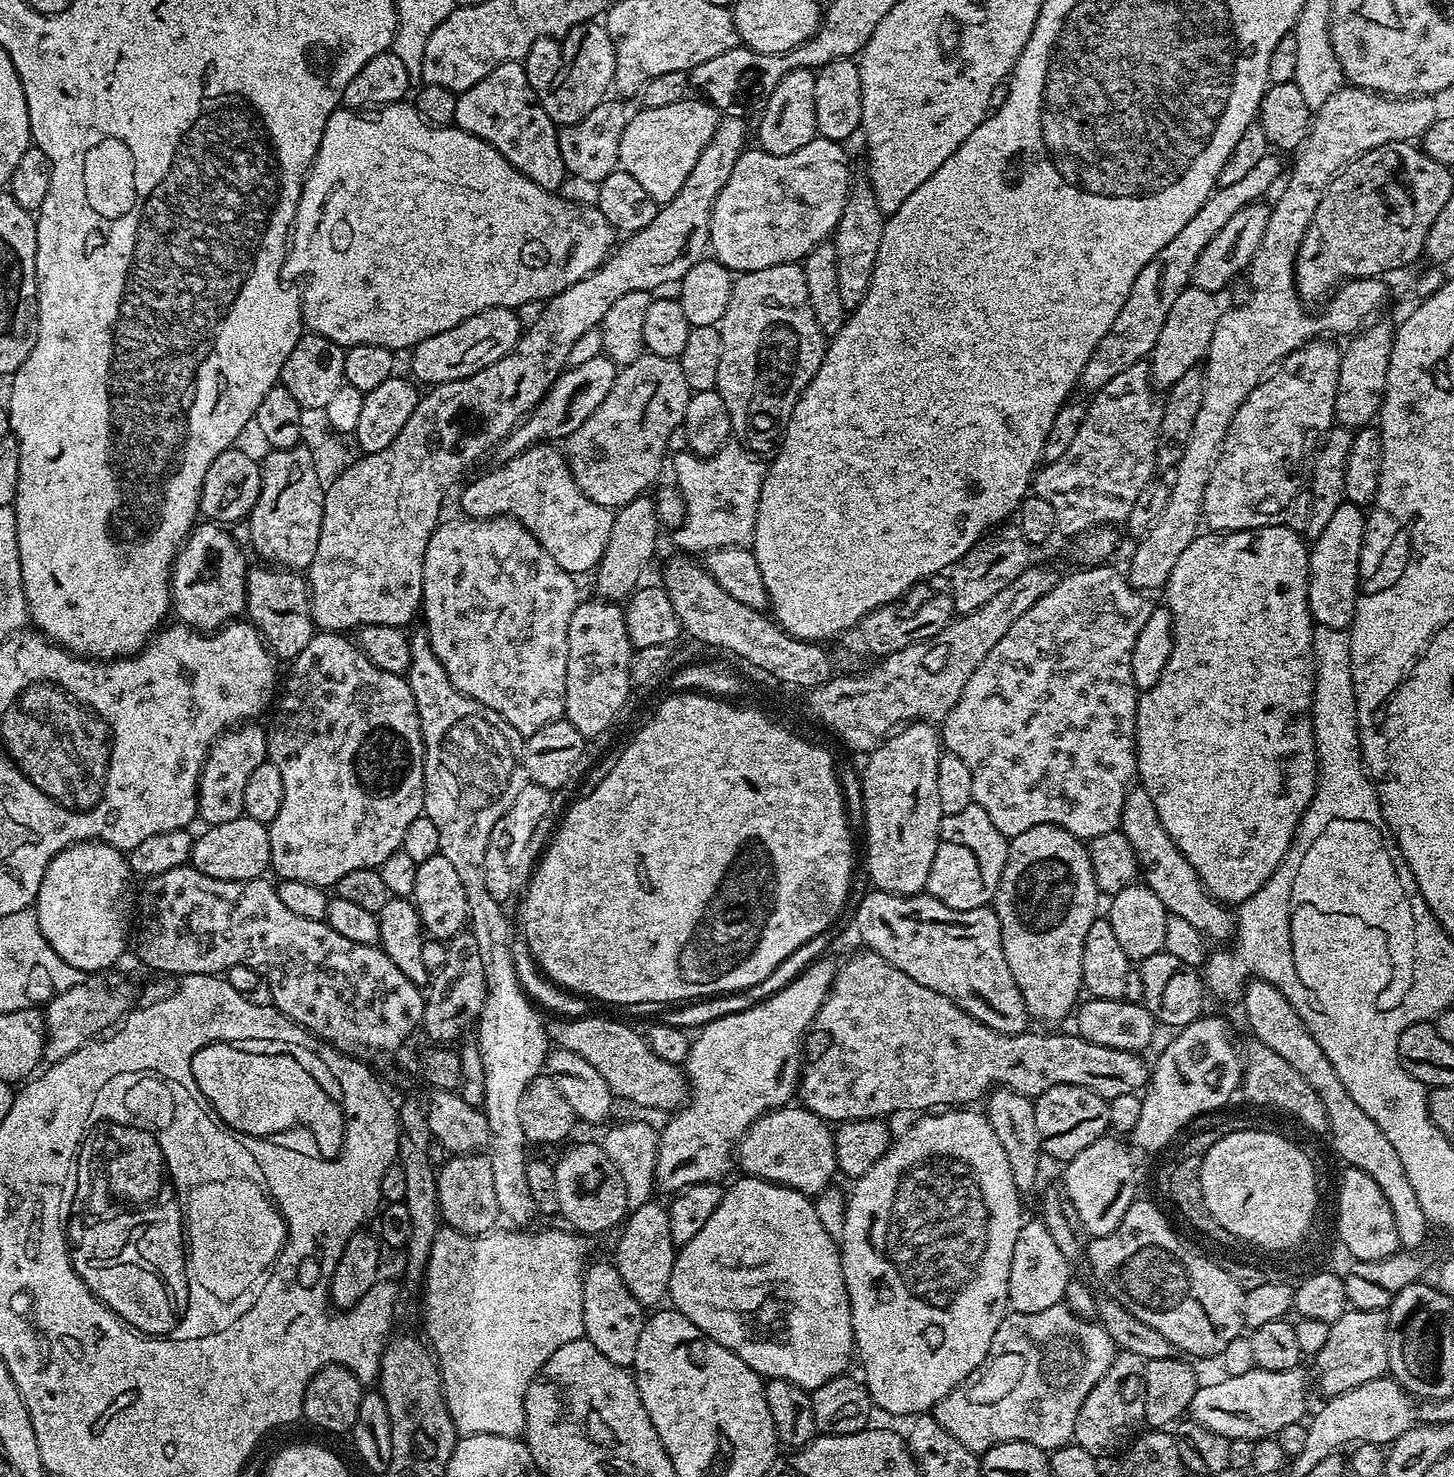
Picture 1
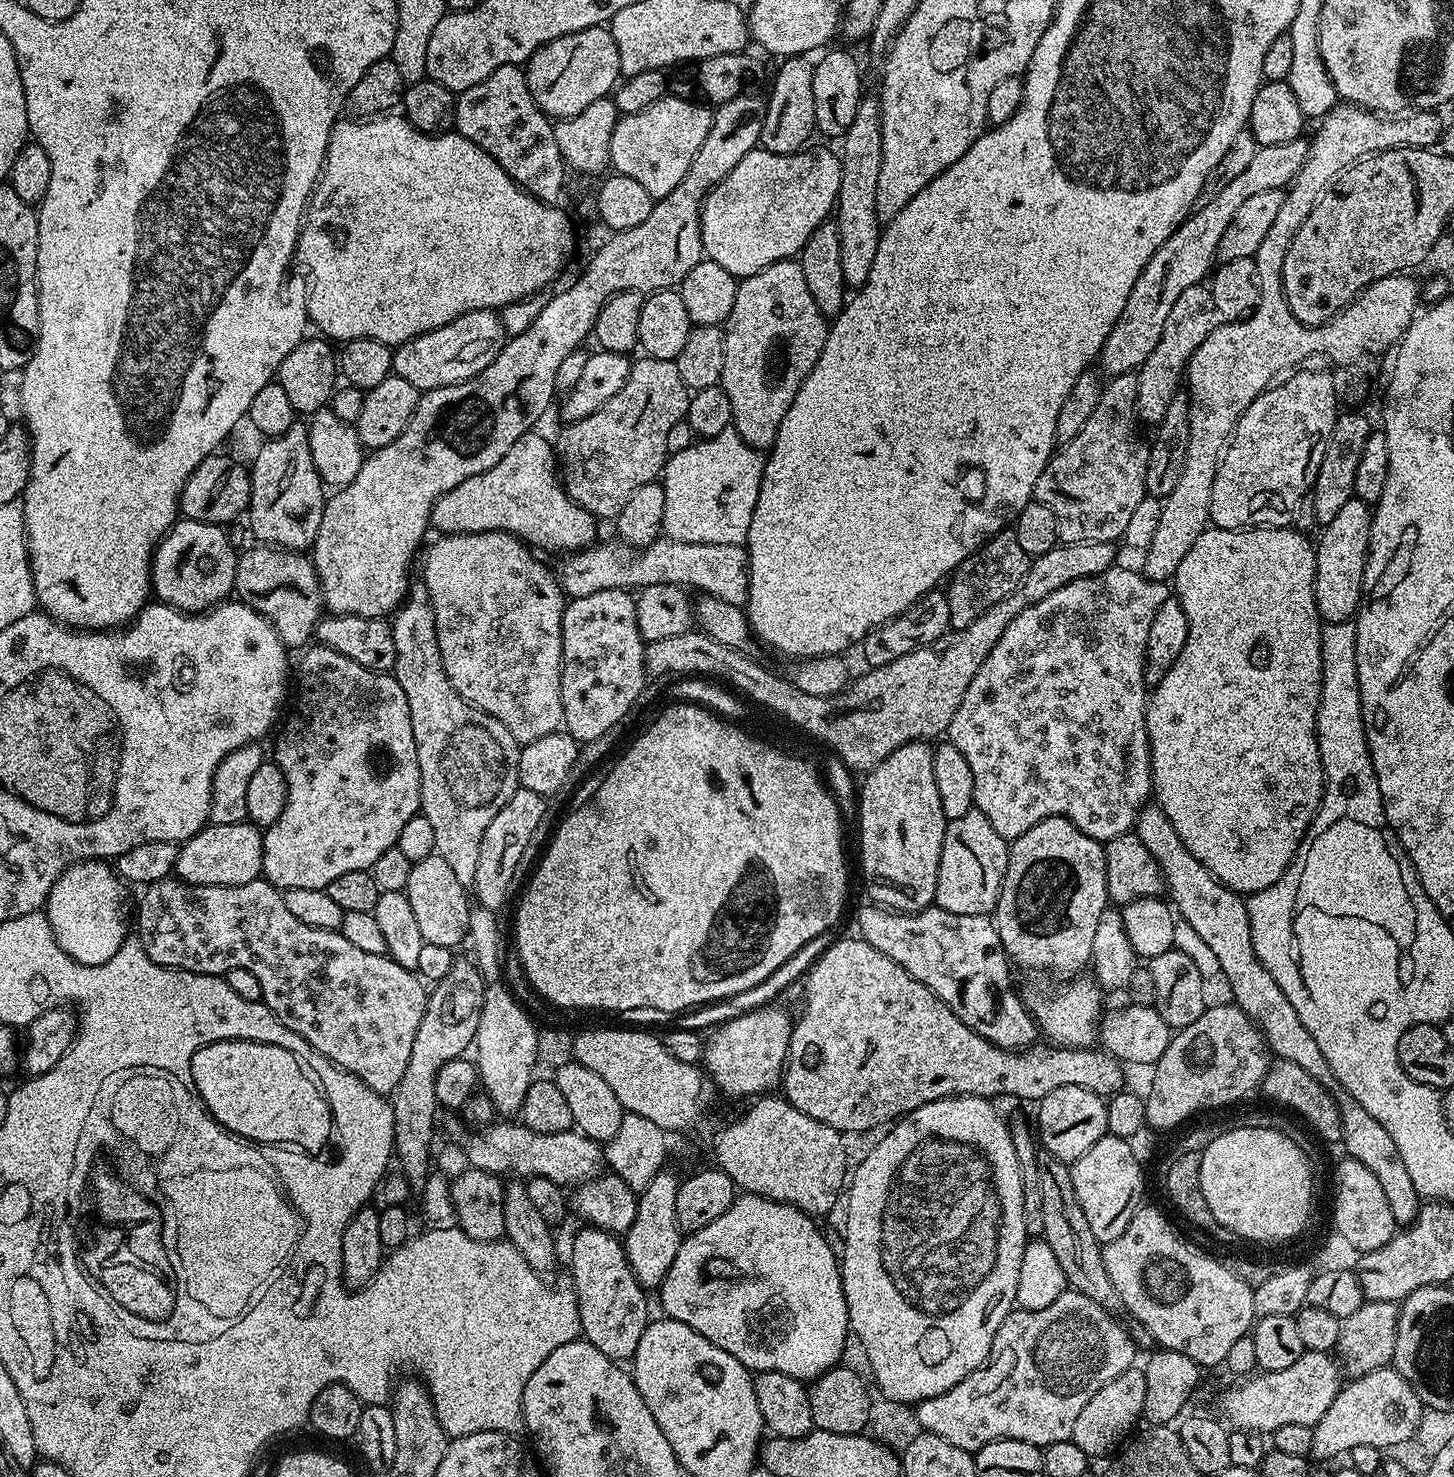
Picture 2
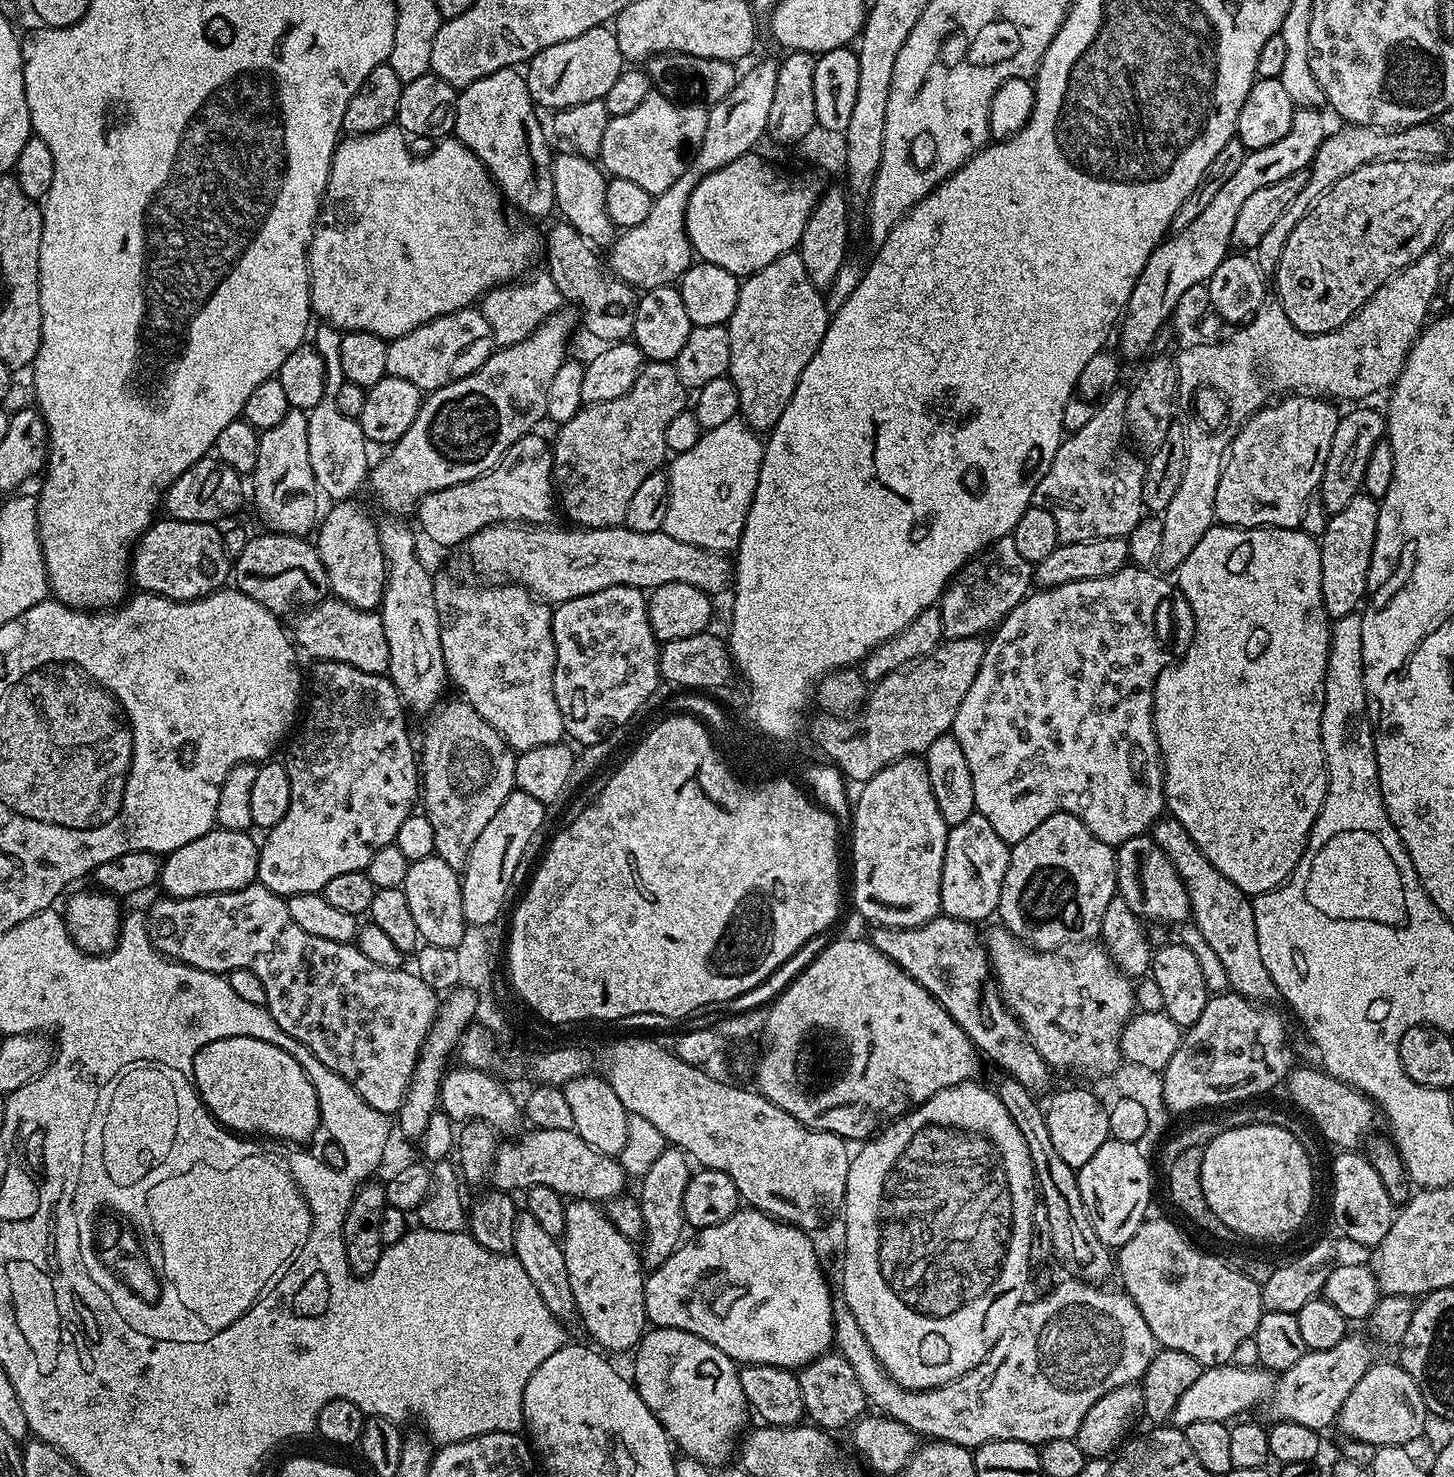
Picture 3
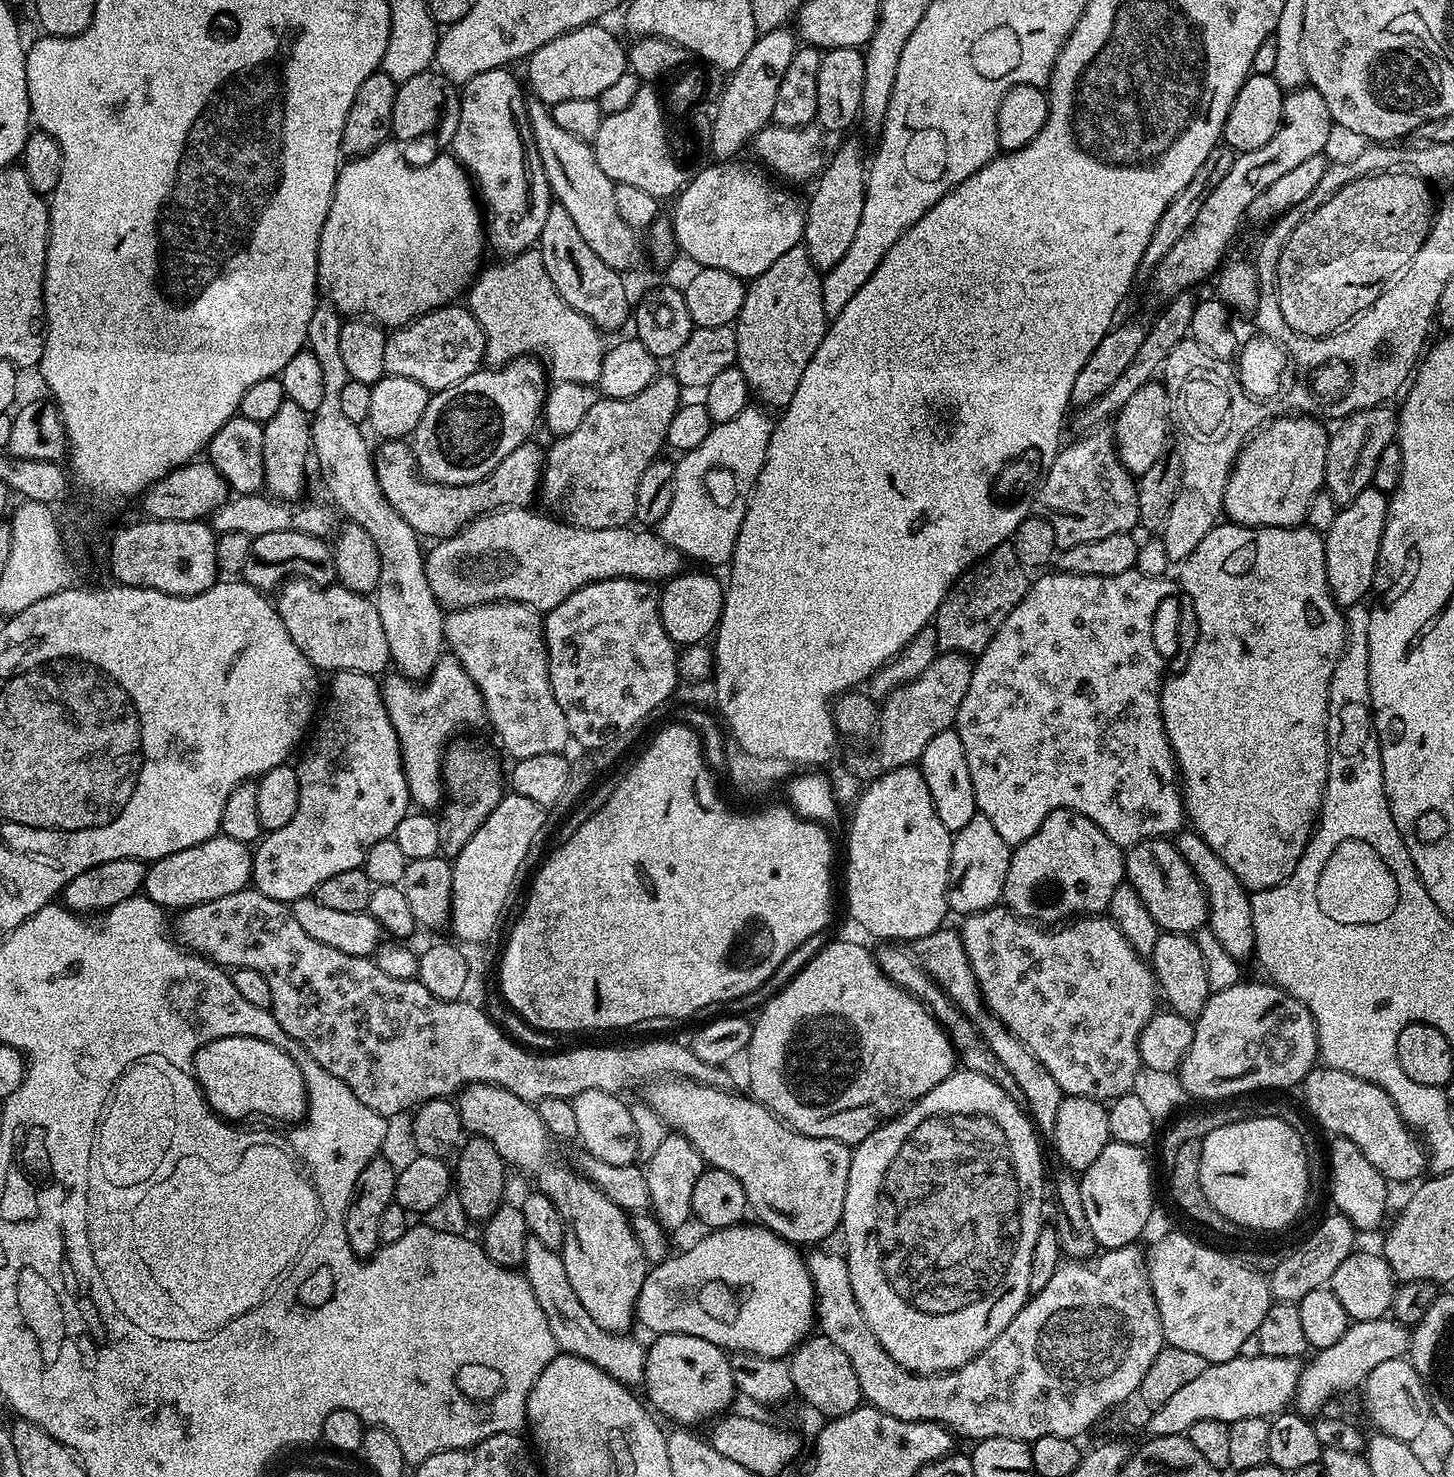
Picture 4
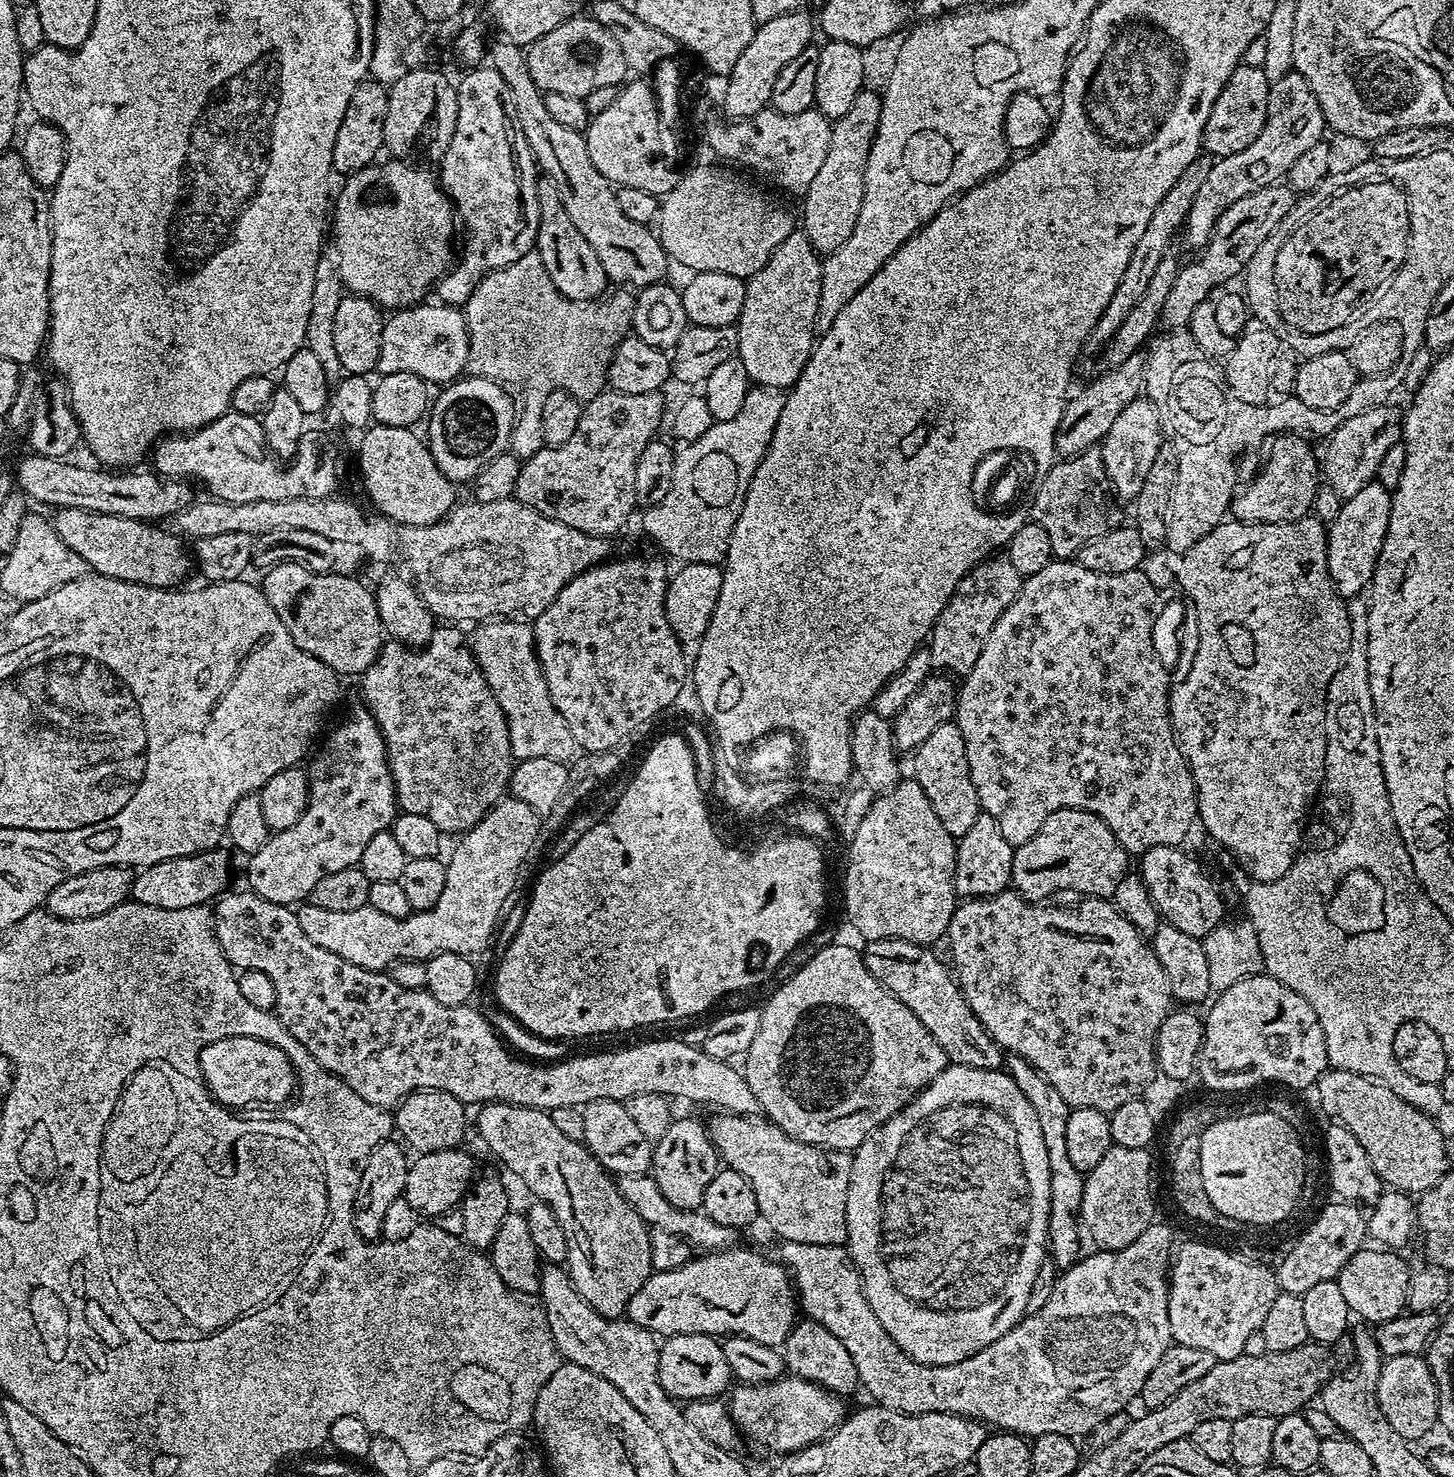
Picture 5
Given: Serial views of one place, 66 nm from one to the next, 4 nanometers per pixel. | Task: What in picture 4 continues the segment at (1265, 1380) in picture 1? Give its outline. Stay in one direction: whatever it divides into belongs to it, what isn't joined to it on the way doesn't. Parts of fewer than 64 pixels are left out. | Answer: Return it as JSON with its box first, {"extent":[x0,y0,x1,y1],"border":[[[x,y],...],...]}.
{"extent":[1294,1318,1409,1414],"border":[[[1395,1318],[1378,1320],[1358,1320],[1349,1323],[1346,1334],[1334,1346],[1326,1346],[1315,1353],[1309,1364],[1305,1363],[1300,1370],[1300,1381],[1294,1397],[1295,1411],[1301,1414],[1319,1413],[1324,1403],[1339,1392],[1350,1388],[1359,1389],[1365,1378],[1374,1370],[1374,1366],[1382,1366],[1382,1362],[1399,1360],[1407,1357],[1409,1325],[1401,1324]]]}

